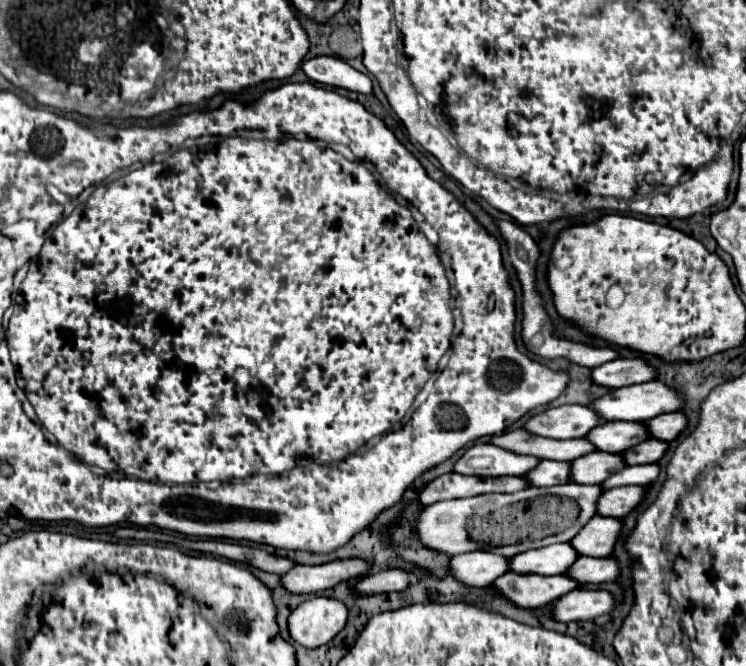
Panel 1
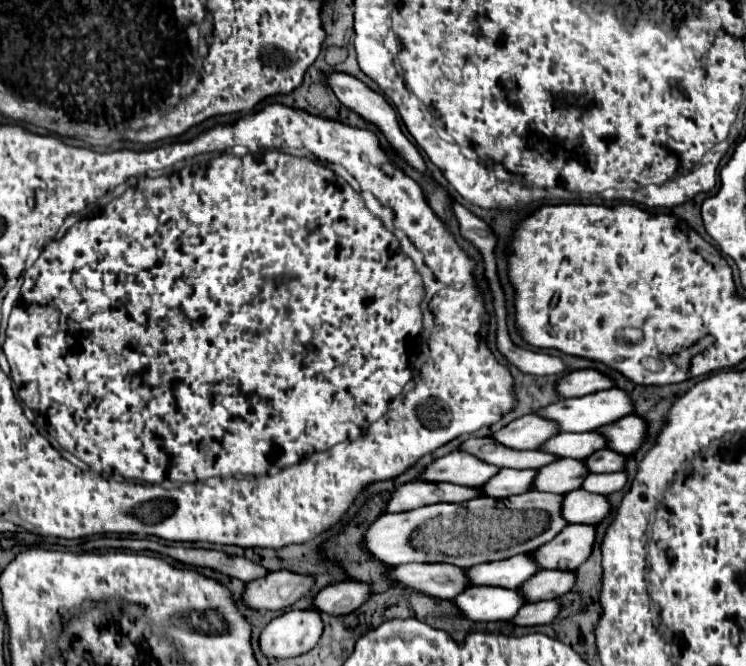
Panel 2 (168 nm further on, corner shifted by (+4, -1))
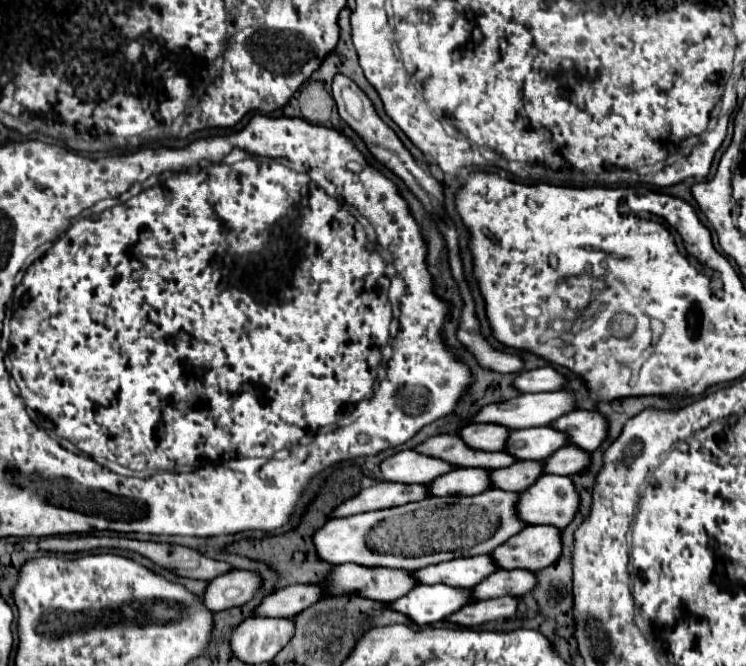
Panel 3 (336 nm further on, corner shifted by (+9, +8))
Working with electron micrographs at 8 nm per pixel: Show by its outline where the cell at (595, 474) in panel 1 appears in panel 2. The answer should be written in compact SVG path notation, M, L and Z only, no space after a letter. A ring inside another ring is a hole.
M559 458L555 464L547 464L539 470L533 488L541 492L555 492L555 494L569 494L577 488L581 488L585 476L587 476L587 466L583 460L575 458Z

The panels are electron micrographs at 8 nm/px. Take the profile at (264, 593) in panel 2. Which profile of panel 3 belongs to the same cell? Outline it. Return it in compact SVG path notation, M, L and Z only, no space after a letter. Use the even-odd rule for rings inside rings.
M232 569L208 581L202 595L202 603L212 613L218 613L230 607L240 607L254 597L258 587L260 587L260 577L256 577L250 571Z

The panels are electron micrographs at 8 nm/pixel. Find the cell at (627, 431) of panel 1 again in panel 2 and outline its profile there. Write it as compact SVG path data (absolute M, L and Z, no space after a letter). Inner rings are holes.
M563 432L559 436L553 436L547 440L541 450L551 452L559 458L577 458L585 460L583 456L573 456L573 454L593 454L601 448L607 448L607 438L603 434L595 432Z

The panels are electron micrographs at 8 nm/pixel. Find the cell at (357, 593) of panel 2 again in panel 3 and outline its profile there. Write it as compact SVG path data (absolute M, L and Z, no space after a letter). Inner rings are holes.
M290 585L264 597L262 603L254 607L254 617L294 617L318 599L322 599L318 585Z

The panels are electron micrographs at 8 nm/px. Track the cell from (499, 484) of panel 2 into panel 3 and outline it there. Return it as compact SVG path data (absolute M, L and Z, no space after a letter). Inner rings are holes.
M452 469L428 483L430 495L478 495L478 491L490 489L486 485L486 471L482 469Z

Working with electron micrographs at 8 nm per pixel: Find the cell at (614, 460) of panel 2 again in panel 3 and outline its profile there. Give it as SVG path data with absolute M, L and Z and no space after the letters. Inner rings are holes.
M560 447L542 463L542 473L548 475L574 475L588 465L588 455L582 455L578 447Z

